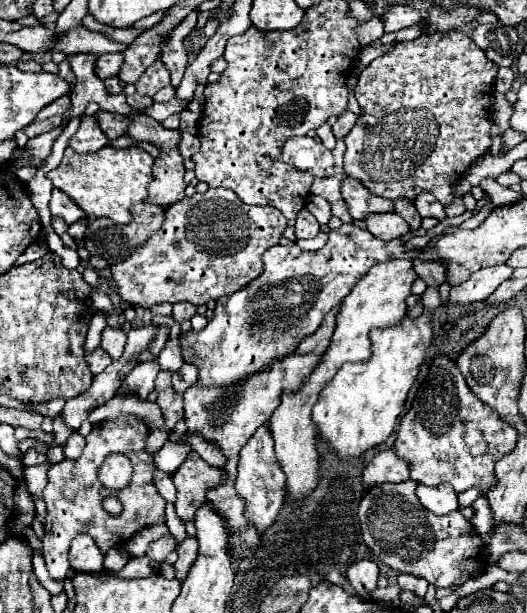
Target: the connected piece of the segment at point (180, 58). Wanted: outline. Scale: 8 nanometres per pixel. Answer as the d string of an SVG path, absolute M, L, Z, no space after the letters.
M192 10L186 16L186 20L182 20L182 24L178 24L178 28L174 28L174 34L170 34L170 38L166 40L166 50L162 50L162 62L172 72L172 86L178 86L180 84L182 74L186 70L188 58L186 58L186 48L184 48L182 40L196 26L198 16L200 16L200 10Z

